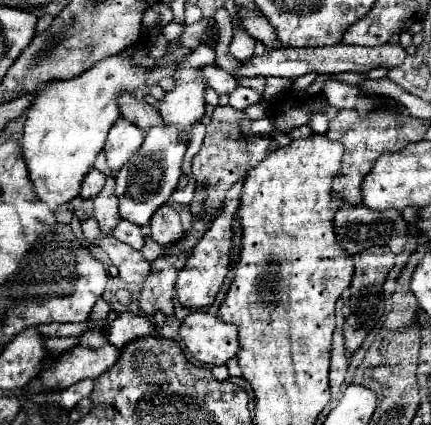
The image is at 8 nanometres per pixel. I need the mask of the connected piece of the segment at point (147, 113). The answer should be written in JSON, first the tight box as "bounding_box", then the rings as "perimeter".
{"bounding_box":[119,94,163,134],"perimeter":[[[125,94],[125,98],[119,100],[121,106],[121,114],[135,124],[143,134],[147,134],[147,128],[151,128],[153,124],[163,124],[163,120],[159,120],[159,112],[155,112],[155,106],[137,100],[133,94]]]}

